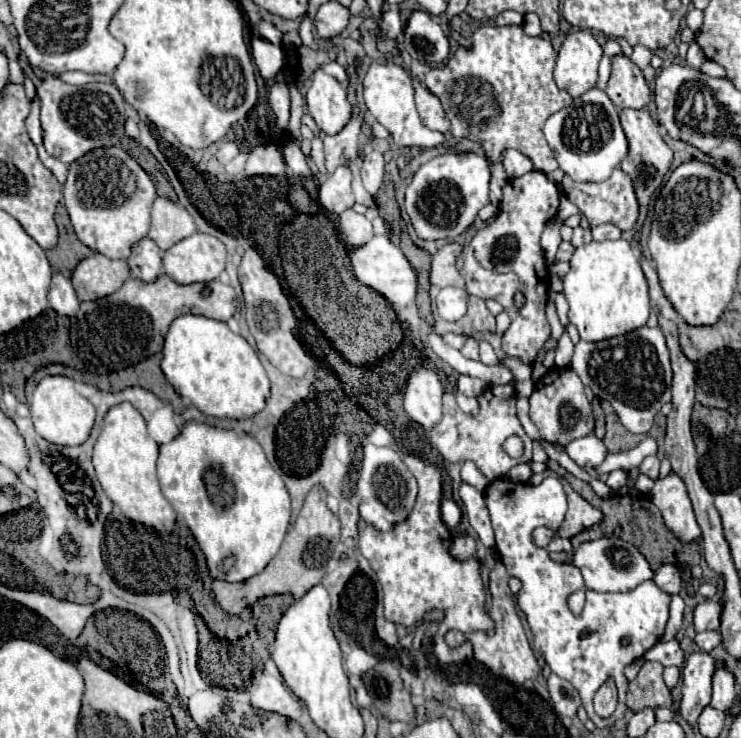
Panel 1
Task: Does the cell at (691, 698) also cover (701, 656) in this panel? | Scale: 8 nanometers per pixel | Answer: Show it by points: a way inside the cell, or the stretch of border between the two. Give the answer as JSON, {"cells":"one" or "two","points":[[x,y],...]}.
{"cells":"one","points":[[708,665]]}

